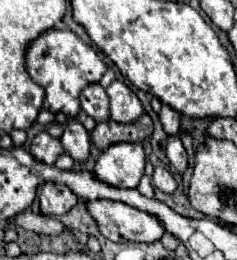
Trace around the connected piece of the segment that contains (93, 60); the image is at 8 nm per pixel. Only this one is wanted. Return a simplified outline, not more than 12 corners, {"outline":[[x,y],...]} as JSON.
{"outline":[[69,28],[29,42],[43,108],[77,118],[81,90],[107,70]]}

